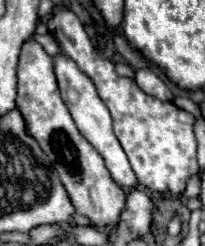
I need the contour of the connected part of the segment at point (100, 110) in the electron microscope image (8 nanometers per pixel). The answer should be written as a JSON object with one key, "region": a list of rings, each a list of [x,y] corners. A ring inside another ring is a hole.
{"region":[[[58,54],[54,58],[54,64],[56,64],[56,78],[58,78],[58,86],[60,86],[60,94],[62,94],[62,100],[64,104],[68,106],[72,118],[74,118],[74,124],[78,126],[80,134],[94,146],[94,150],[102,156],[108,172],[112,174],[114,182],[120,184],[124,190],[132,190],[138,186],[138,178],[128,162],[128,156],[124,154],[118,138],[114,136],[112,132],[112,118],[110,118],[110,112],[106,108],[106,104],[100,100],[98,92],[96,92],[96,86],[94,82],[78,70],[78,66],[64,54]]]}

